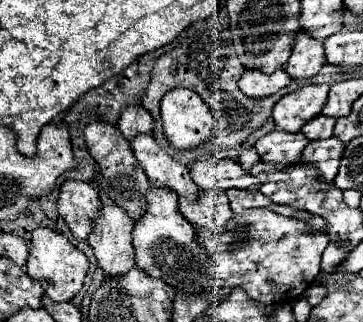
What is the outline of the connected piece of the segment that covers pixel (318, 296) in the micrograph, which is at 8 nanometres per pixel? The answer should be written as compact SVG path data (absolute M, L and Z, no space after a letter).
M311 286L307 292L305 292L305 298L307 298L307 302L311 304L311 306L317 306L327 294L325 294L327 290L323 288L323 286Z

